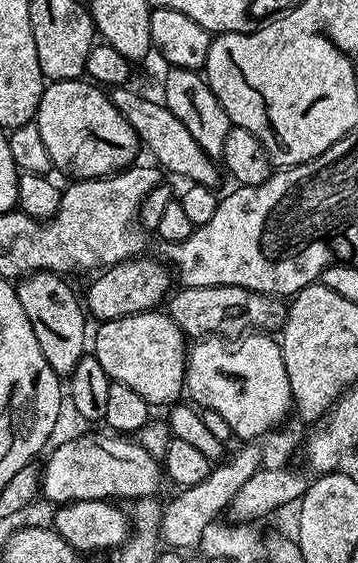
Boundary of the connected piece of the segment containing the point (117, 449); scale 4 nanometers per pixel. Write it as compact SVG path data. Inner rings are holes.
M105 433L106 435L78 435L75 439L66 439L50 456L45 456L46 463L41 464L42 469L42 486L40 488L41 498L47 499L53 505L61 505L63 503L71 503L72 501L92 501L93 499L109 499L111 501L129 501L131 499L144 499L147 497L157 496L158 490L164 484L164 467L161 462L152 453L148 453L148 449L142 447L141 442L135 441L130 437L123 437L118 433Z

